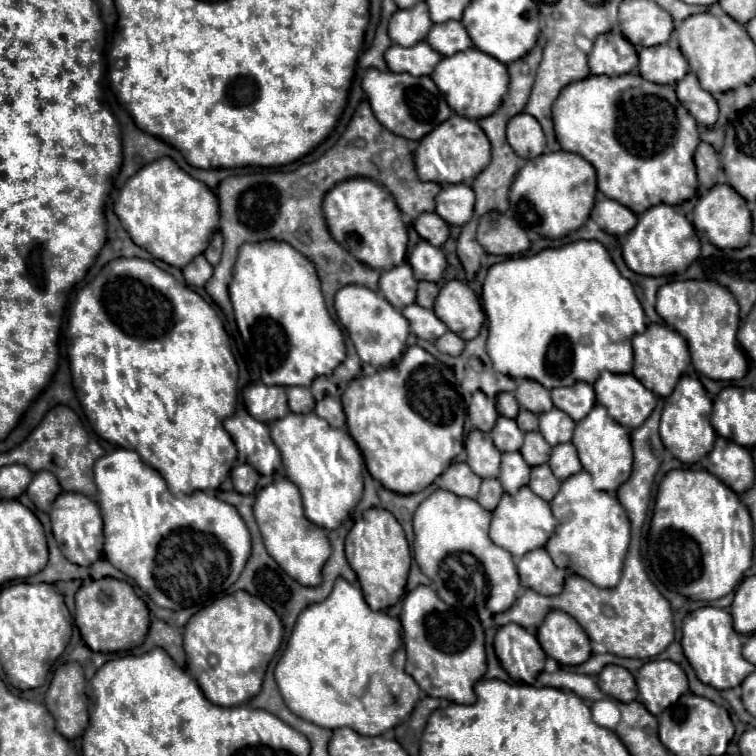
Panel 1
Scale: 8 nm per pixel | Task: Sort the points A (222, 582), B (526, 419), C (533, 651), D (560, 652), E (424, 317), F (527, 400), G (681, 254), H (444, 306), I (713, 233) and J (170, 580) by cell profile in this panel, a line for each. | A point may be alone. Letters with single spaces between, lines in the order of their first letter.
A J
B
C
D
E
F
G
H
I

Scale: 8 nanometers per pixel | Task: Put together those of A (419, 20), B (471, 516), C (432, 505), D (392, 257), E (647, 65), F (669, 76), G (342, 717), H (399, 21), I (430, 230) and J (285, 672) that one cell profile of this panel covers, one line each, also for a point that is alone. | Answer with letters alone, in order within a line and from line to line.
A H
B C
D
E F
G J
I

